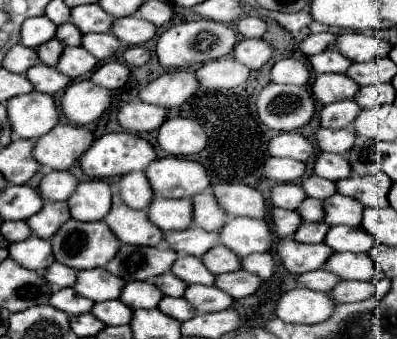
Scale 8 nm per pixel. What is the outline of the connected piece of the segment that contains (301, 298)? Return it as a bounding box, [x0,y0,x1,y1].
[275,289,335,323]

